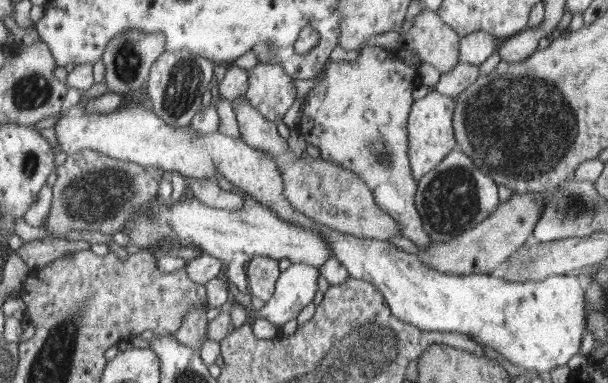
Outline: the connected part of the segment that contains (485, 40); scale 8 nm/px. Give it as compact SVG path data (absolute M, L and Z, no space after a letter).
M473 31L466 37L460 37L458 63L466 62L480 66L488 59L488 56L498 52L499 43L501 43L501 39L486 31Z

